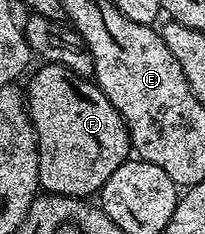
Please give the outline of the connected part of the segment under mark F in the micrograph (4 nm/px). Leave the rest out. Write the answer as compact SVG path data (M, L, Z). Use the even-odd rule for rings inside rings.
M50 64L40 65L40 70L31 78L31 83L25 86L25 97L27 100L27 110L31 113L31 123L35 129L35 135L39 141L39 184L40 187L48 194L61 194L64 198L87 198L91 193L102 191L104 184L121 168L121 164L128 161L132 153L131 137L127 131L127 126L123 123L122 116L113 108L113 104L105 96L105 92L100 86L95 85L91 78L83 78L80 74L74 74L69 68L64 66L52 66Z

